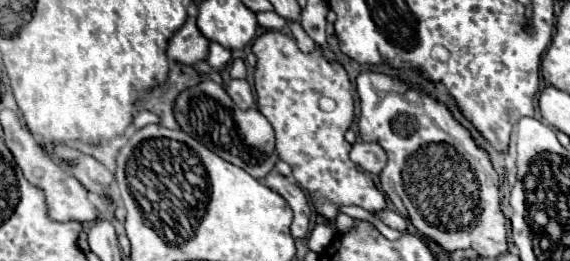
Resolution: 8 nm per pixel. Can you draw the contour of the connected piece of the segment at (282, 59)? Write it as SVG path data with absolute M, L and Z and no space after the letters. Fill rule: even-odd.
M265 31L259 35L253 43L253 53L257 57L253 69L257 111L273 125L277 135L275 151L279 159L293 167L293 179L311 195L317 211L329 223L335 223L337 205L359 205L371 213L385 209L385 195L375 187L373 179L361 173L349 159L351 145L343 135L353 121L355 105L345 67L339 61L325 59L319 45L315 45L311 53L303 53L297 47L295 37L281 31ZM321 97L335 99L335 111L321 111Z

